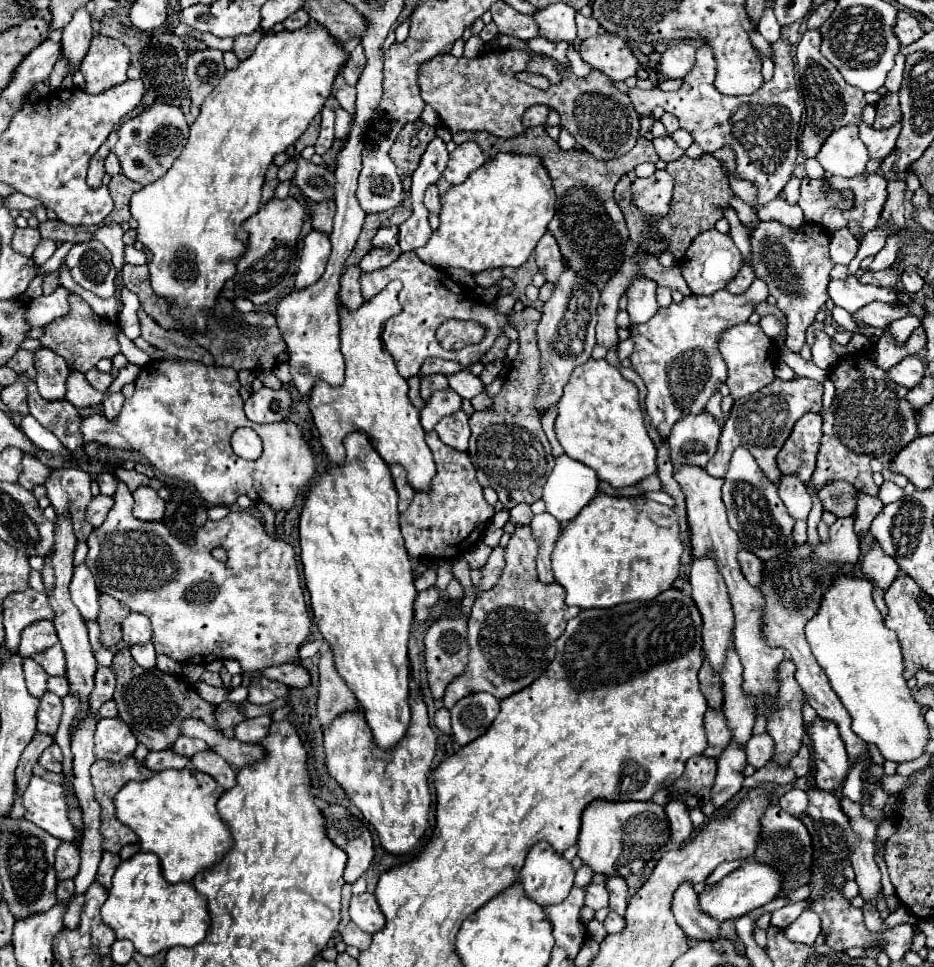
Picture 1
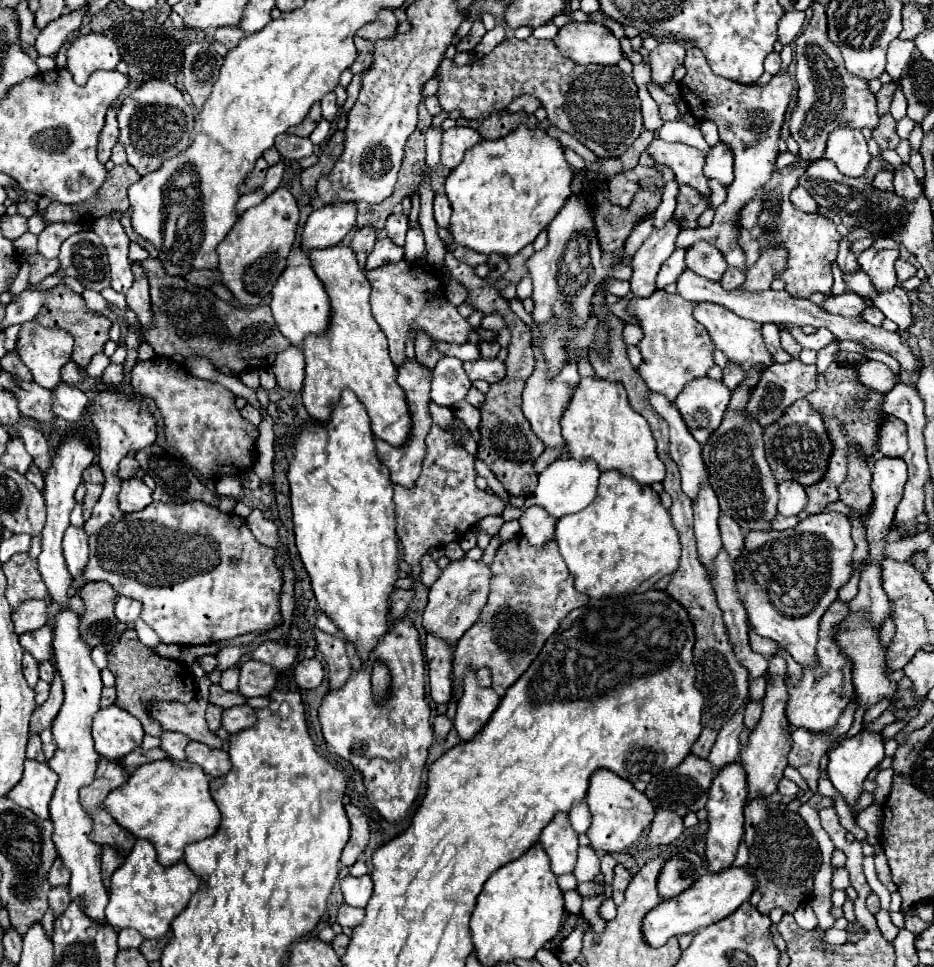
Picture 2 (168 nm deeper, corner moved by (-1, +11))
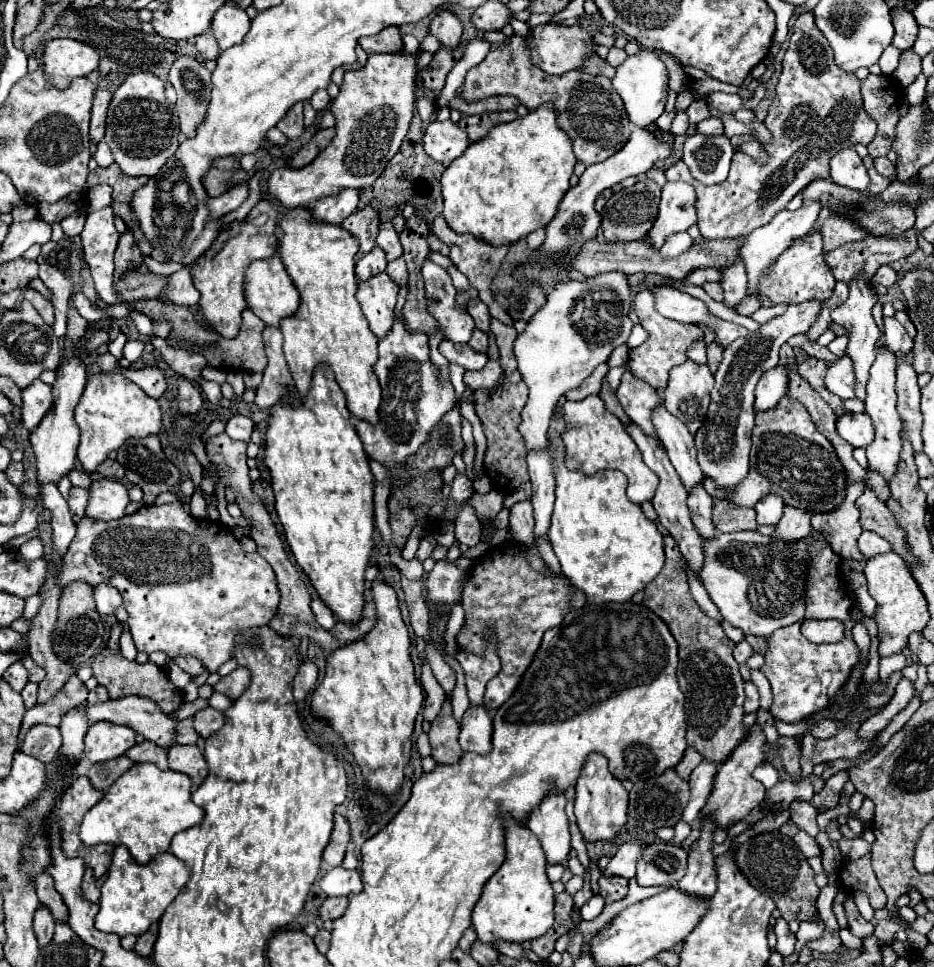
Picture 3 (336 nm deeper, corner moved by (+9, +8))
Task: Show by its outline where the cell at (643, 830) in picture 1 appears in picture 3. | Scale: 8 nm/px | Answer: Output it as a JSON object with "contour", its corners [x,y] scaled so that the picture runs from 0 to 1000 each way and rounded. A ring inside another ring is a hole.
{"contour":[[[630,781],[623,791],[619,810],[617,810],[617,847],[625,870],[655,870],[660,868],[672,851],[672,818],[666,810],[651,797],[651,789],[645,781]]]}

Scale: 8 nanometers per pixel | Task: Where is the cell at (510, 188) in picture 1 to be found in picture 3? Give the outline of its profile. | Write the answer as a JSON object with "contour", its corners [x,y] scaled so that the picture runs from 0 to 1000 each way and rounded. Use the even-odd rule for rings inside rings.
{"contour":[[[580,109],[563,121],[555,121],[548,127],[537,127],[525,133],[520,144],[503,148],[497,160],[486,164],[471,189],[475,204],[475,226],[488,241],[503,241],[514,249],[525,253],[548,253],[570,239],[585,235],[595,222],[602,202],[610,195],[610,183],[615,179],[617,162],[612,158],[612,148],[604,135],[595,129],[595,117],[591,109]]]}

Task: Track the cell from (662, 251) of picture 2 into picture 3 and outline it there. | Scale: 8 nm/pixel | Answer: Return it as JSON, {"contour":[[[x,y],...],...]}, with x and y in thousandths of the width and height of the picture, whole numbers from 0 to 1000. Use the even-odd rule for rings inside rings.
{"contour":[[[713,189],[704,224],[692,243],[692,251],[707,257],[711,249],[743,231],[743,193],[737,189]]]}

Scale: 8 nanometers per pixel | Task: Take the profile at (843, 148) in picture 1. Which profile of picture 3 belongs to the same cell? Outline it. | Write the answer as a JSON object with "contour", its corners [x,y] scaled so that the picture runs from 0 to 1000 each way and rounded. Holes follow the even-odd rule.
{"contour":[[[908,152],[899,154],[889,164],[889,185],[901,193],[910,193],[916,198],[927,198],[931,183],[927,179],[927,173],[923,171],[923,164],[919,158]]]}

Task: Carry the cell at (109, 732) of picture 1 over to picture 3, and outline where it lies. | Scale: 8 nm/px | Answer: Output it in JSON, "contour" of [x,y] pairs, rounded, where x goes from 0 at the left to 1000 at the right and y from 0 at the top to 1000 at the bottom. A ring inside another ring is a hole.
{"contour":[[[105,746],[94,752],[94,758],[90,762],[90,781],[92,785],[96,785],[96,789],[124,785],[143,770],[143,762],[146,758],[137,752],[122,750],[118,746]]]}

